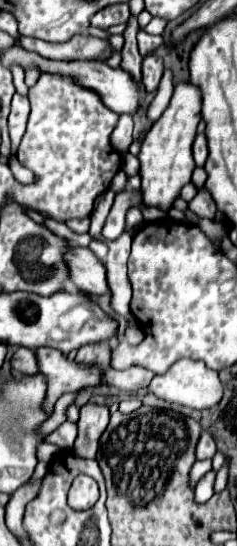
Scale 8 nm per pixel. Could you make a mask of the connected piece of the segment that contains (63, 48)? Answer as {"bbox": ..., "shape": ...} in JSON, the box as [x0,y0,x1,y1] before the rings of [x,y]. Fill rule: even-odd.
{"bbox":[21,34,111,60],"shape":[[[75,34],[67,42],[45,42],[37,38],[21,36],[21,46],[27,52],[35,52],[47,60],[107,60],[111,56],[111,46],[105,40],[93,38],[89,34]]]}

